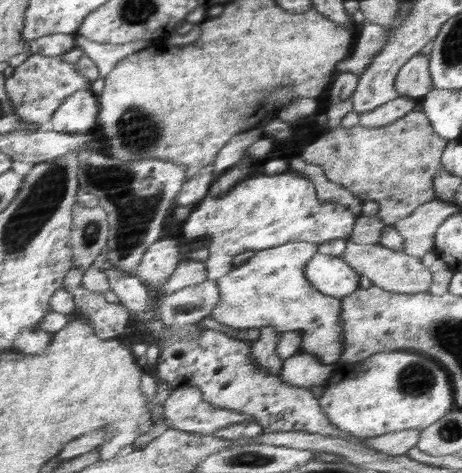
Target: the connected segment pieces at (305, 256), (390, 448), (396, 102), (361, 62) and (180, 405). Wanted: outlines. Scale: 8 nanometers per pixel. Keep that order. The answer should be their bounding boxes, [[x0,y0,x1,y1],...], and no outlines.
[[210,241,344,364],[363,429,420,456],[359,95,419,127],[336,22,388,76],[163,386,254,435]]

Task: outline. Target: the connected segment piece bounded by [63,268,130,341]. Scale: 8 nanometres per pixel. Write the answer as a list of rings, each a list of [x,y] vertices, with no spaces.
[[[85,269],[69,270],[64,280],[64,289],[72,293],[76,317],[90,319],[94,334],[102,339],[112,340],[120,335],[129,324],[130,310],[124,304],[109,303],[105,295],[90,291],[81,284]]]

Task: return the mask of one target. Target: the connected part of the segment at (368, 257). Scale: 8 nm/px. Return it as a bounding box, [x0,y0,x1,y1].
[340,242,432,294]

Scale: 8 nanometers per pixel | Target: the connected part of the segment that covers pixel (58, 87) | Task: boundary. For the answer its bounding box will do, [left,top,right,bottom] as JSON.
[5,54,92,131]

